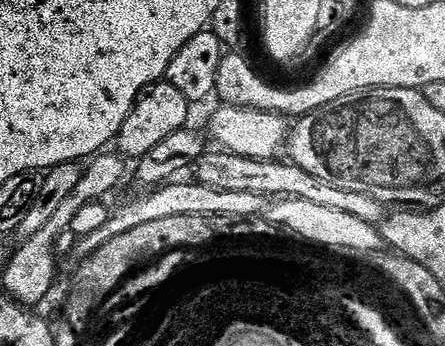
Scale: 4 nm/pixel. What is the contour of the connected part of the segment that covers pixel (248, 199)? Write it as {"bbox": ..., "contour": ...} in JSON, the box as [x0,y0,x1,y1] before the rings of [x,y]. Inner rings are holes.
{"bbox":[75,179,262,259],"contour":[[[176,179],[171,183],[165,183],[159,187],[153,188],[145,197],[140,197],[137,201],[132,201],[129,205],[124,205],[120,210],[113,212],[106,219],[103,227],[98,227],[98,231],[90,231],[90,235],[79,238],[75,243],[77,258],[83,259],[94,255],[94,251],[98,251],[98,247],[102,247],[102,243],[110,243],[110,239],[114,239],[114,235],[122,235],[126,231],[131,231],[133,227],[138,227],[145,223],[150,223],[157,219],[167,219],[173,215],[202,215],[203,217],[234,217],[237,219],[252,219],[256,213],[256,208],[262,205],[261,198],[255,197],[247,191],[214,191],[210,187],[206,187],[202,183],[198,183],[194,179],[188,181],[180,181],[184,179]]]}

